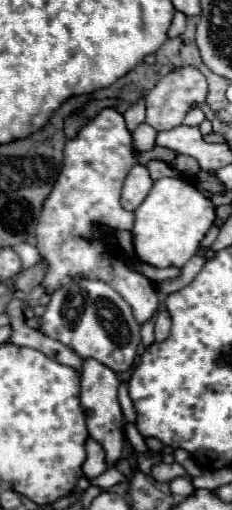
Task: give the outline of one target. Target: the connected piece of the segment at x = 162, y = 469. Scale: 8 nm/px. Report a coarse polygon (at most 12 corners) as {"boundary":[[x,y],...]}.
{"boundary":[[157,463],[151,467],[155,481],[171,481],[187,471],[179,463]]}

